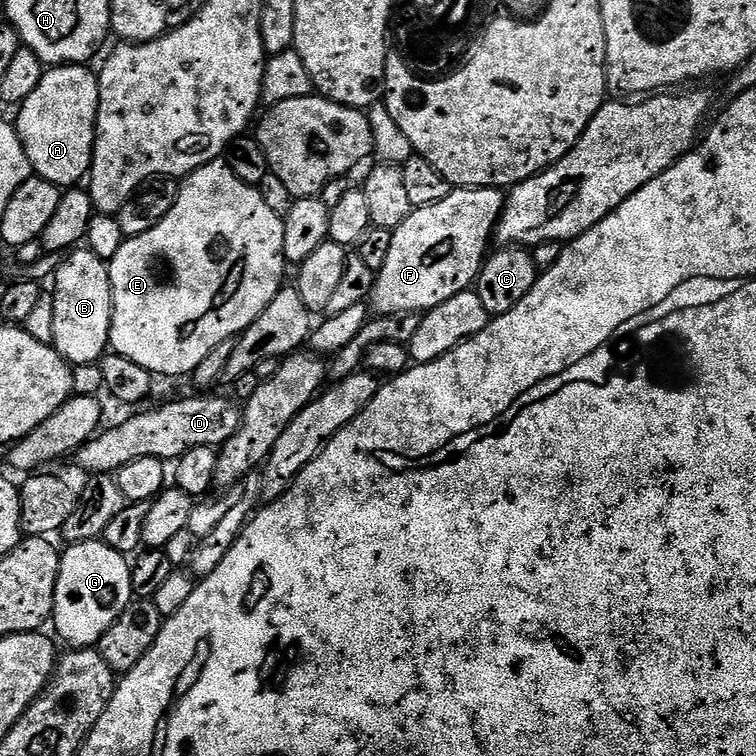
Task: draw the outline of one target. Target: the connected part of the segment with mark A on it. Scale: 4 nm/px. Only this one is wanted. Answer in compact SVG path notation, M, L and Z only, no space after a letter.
M79 64L49 67L42 82L38 82L38 90L19 105L20 117L14 120L33 173L62 190L79 185L76 183L83 181L92 170L100 82L97 73L90 69Z

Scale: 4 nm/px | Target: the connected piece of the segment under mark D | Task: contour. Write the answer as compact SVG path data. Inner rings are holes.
M212 394L196 395L200 396L172 400L161 408L152 408L149 412L140 412L122 421L120 428L101 431L80 447L78 459L81 466L88 474L115 474L122 466L138 458L175 462L182 454L186 454L186 450L194 450L198 446L219 449L240 429L241 409L231 399L228 401L220 396L208 396Z

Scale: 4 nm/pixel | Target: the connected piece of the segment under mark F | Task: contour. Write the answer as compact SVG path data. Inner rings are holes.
M458 188L442 198L442 202L434 202L434 206L413 208L406 222L392 229L386 266L376 273L376 285L372 287L371 311L376 316L401 316L407 312L423 314L434 306L442 306L446 298L454 298L454 294L469 291L475 285L476 276L485 262L489 251L488 240L490 244L496 223L504 213L505 199L505 193L498 188Z

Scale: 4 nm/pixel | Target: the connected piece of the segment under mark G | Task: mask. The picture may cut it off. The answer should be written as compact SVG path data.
M103 539L87 540L81 544L68 544L63 549L60 558L60 573L56 583L54 594L54 606L52 607L51 623L56 623L55 635L68 643L73 649L91 648L99 645L102 634L118 622L118 614L126 610L134 597L132 594L132 564L125 553L114 550L110 545L104 543Z

